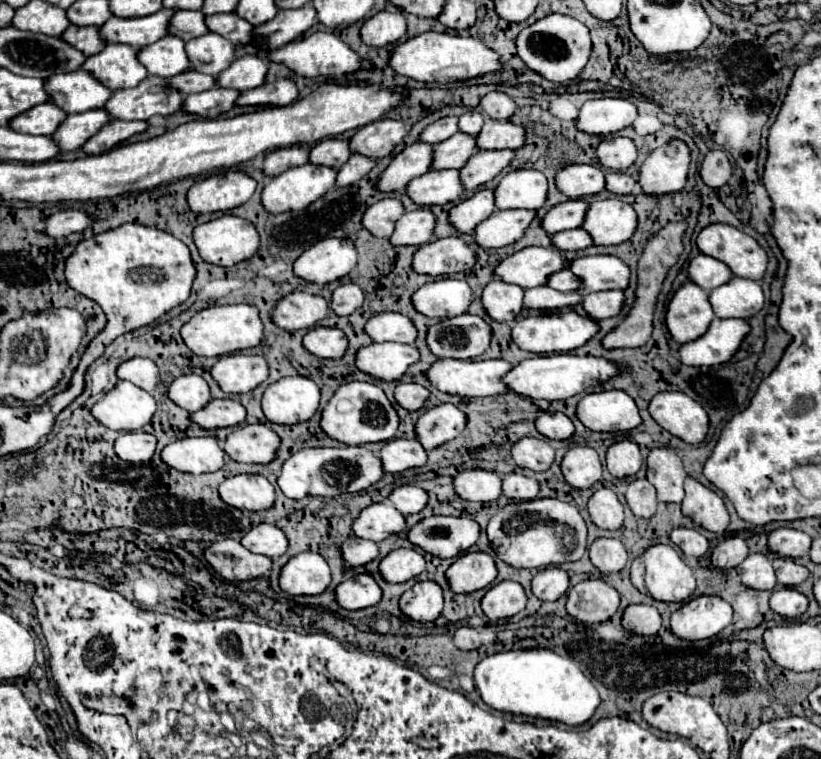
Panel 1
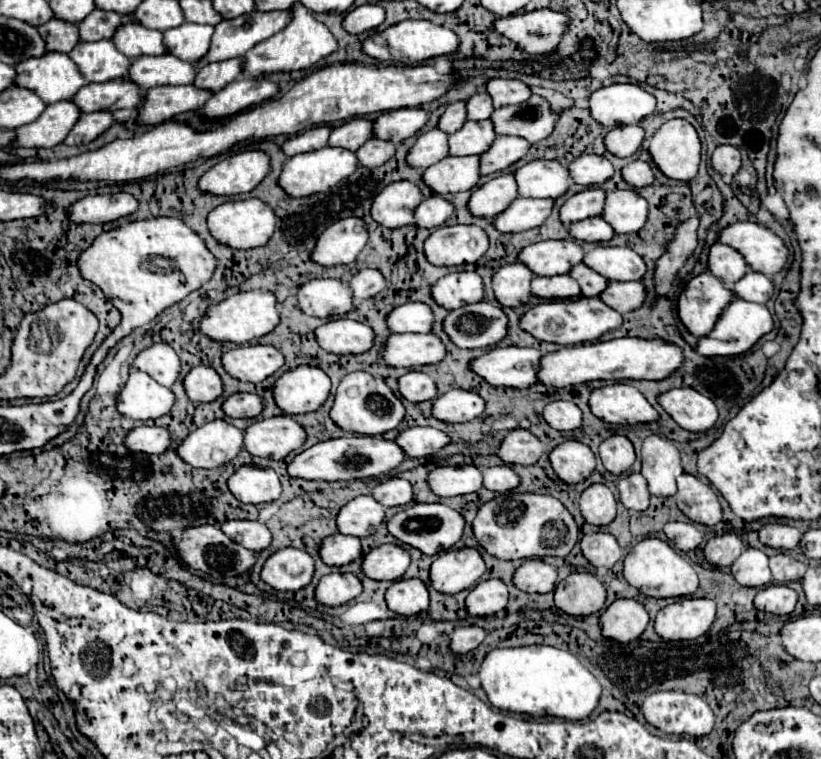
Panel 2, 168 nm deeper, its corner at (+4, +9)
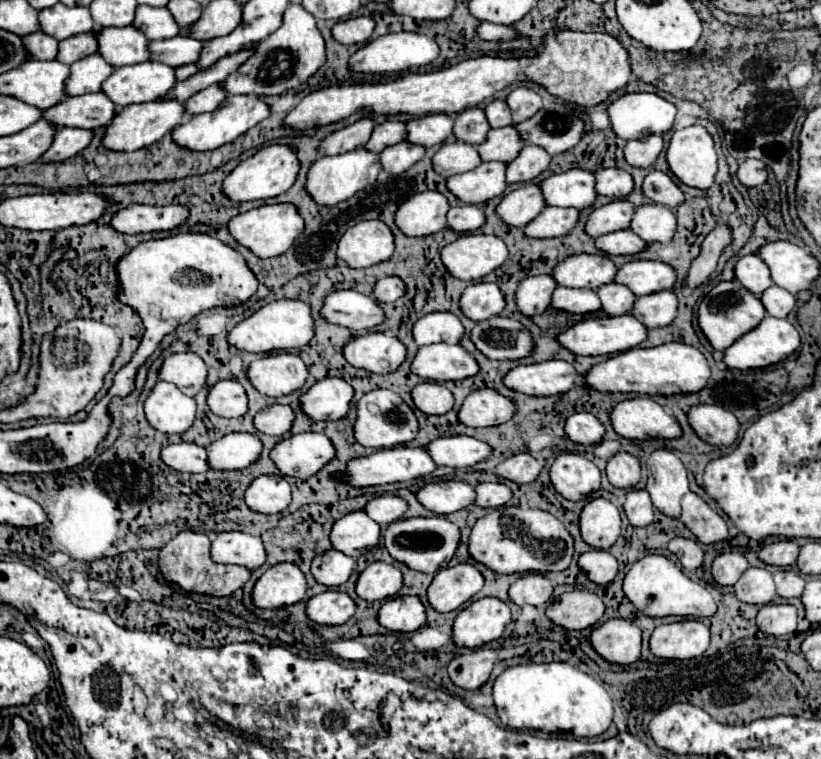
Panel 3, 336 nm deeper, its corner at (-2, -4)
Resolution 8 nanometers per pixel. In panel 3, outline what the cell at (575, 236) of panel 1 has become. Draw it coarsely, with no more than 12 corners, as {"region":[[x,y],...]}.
{"region":[[631,229],[601,235],[607,255],[635,255],[649,247]]}

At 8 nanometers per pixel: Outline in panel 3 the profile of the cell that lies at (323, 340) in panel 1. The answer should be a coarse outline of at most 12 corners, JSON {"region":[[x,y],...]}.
{"region":[[395,335],[355,337],[343,355],[353,367],[387,375],[407,349]]}

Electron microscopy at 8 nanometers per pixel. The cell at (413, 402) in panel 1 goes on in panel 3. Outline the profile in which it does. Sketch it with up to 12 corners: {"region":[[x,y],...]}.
{"region":[[419,383],[411,391],[425,415],[453,409],[453,393],[439,383]]}

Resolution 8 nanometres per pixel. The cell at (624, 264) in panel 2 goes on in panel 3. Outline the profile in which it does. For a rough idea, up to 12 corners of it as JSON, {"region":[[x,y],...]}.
{"region":[[631,261],[617,283],[635,295],[673,289],[677,273],[663,261]]}

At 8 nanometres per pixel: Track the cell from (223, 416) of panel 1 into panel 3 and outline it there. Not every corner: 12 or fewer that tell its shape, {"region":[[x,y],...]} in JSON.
{"region":[[271,405],[255,415],[255,427],[265,435],[291,431],[295,411]]}

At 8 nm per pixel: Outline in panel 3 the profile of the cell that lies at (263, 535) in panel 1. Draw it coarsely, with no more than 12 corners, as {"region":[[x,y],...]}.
{"region":[[241,531],[219,533],[215,563],[249,571],[267,559],[261,539]]}

